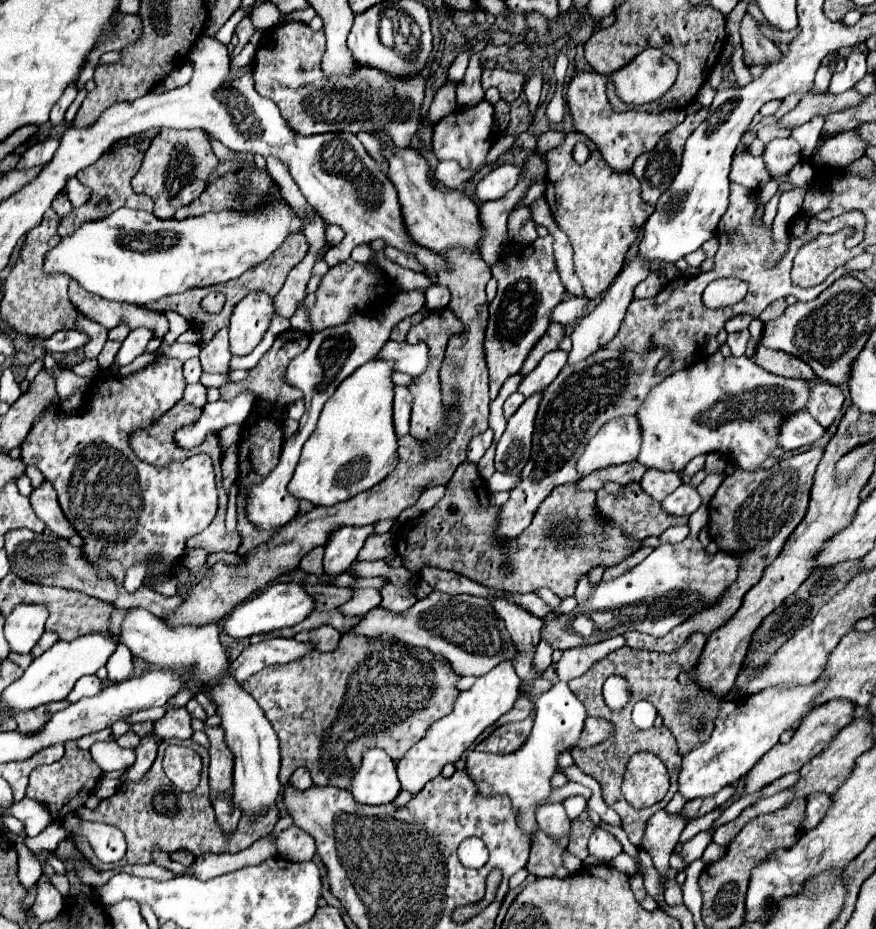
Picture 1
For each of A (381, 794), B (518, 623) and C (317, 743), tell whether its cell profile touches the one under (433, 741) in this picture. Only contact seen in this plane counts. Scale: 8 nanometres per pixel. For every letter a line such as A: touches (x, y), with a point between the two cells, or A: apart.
A: touches (398, 777)
B: touches (515, 671)
C: touches (429, 727)

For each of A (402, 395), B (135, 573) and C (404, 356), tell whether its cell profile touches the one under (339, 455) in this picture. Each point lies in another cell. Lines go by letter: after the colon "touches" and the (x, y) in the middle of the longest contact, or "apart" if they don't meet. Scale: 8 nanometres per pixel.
A: touches (392, 412)
B: apart
C: touches (388, 359)

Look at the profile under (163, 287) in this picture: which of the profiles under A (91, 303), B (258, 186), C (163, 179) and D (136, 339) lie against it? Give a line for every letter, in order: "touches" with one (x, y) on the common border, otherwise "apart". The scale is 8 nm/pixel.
A: touches (105, 298)
B: touches (220, 210)
C: touches (161, 218)
D: apart

